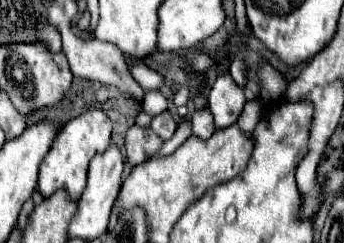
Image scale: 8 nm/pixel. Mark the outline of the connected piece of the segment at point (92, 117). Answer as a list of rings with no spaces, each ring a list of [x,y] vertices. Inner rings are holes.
[[[88,109],[88,111],[80,113],[78,117],[70,119],[62,127],[62,131],[54,137],[48,155],[46,155],[46,159],[40,165],[36,191],[42,197],[48,197],[56,189],[64,189],[70,199],[78,199],[78,193],[82,193],[82,185],[86,185],[88,163],[90,163],[90,159],[96,153],[102,153],[102,151],[108,149],[108,145],[110,145],[110,131],[112,131],[112,121],[100,109]]]

